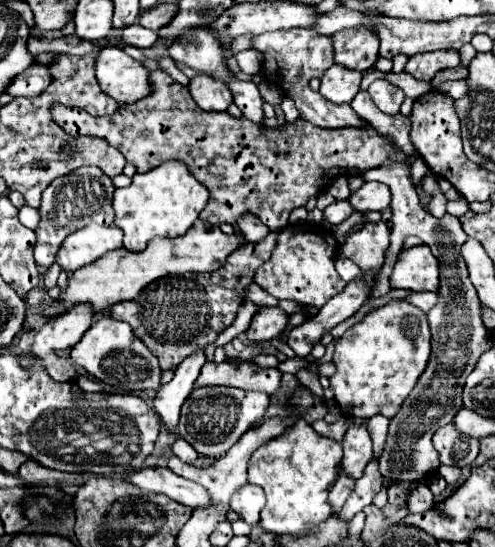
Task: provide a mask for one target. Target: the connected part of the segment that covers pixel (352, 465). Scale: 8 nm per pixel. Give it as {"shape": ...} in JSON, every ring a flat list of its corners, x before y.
{"shape":[[349,421,349,429,343,437,341,469,349,477,359,479,371,457,373,449,371,449,371,437,367,433,367,421]]}

